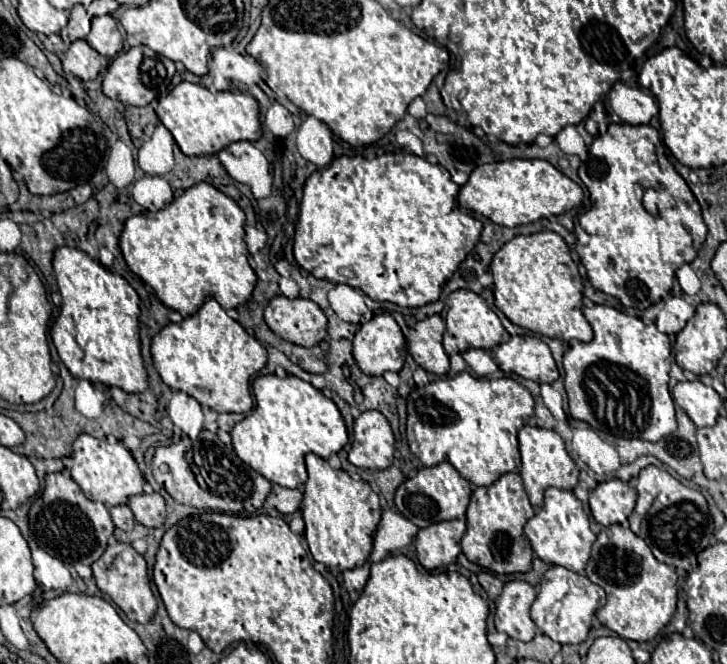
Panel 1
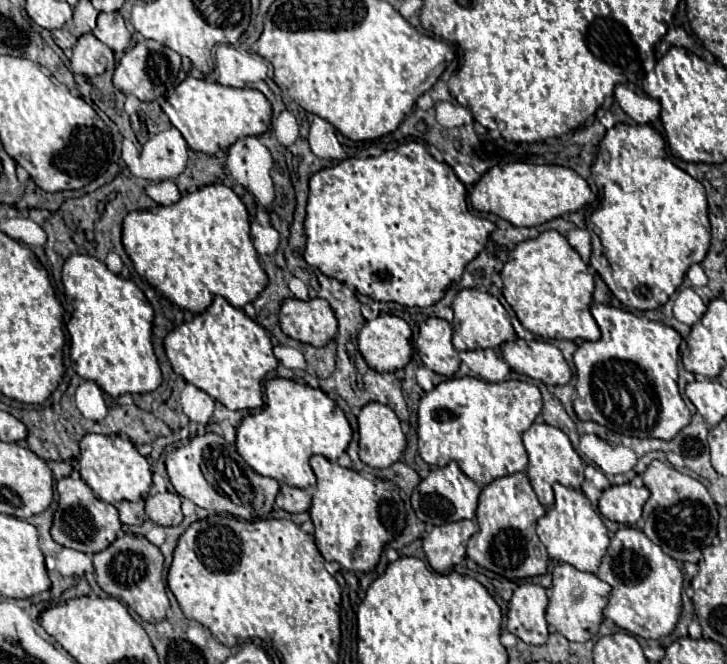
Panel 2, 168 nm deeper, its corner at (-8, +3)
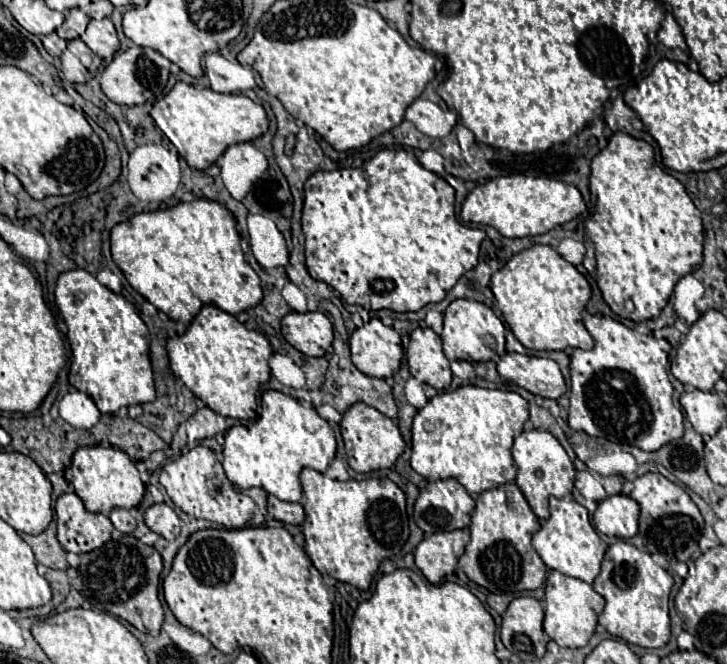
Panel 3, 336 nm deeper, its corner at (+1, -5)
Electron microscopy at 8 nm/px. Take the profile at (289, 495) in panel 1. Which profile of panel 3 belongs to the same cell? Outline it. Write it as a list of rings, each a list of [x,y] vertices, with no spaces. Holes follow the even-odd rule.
[[[268,496],[268,512],[284,524],[302,524],[304,508],[298,502],[284,502],[276,496]]]

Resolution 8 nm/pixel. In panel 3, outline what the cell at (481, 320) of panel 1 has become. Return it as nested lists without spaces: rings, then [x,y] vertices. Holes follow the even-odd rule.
[[[460,298],[454,300],[443,314],[442,347],[449,361],[466,360],[466,362],[484,362],[498,356],[500,348],[504,350],[504,324],[502,320],[482,302]],[[492,334],[498,342],[498,350],[490,350],[484,344],[484,336]]]

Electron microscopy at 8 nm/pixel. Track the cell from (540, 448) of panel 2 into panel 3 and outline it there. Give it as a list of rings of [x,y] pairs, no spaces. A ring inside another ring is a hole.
[[[530,430],[530,432],[522,432],[512,446],[512,456],[514,462],[518,466],[518,476],[516,476],[516,484],[520,486],[522,494],[526,496],[530,508],[534,510],[534,514],[540,520],[548,518],[548,498],[556,496],[562,498],[566,494],[572,492],[574,488],[574,464],[570,462],[566,450],[562,448],[562,444],[546,430]]]

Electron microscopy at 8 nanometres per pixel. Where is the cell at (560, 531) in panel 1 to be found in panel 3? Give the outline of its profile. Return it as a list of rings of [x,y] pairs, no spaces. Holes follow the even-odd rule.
[[[554,496],[550,498],[550,518],[544,520],[542,528],[534,534],[532,546],[550,570],[580,578],[588,584],[592,584],[594,578],[600,574],[600,562],[608,548],[592,528],[588,510],[584,506],[580,506],[576,500]]]

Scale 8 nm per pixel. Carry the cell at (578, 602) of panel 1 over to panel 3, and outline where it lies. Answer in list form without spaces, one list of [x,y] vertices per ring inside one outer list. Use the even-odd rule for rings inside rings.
[[[552,572],[546,580],[546,596],[544,596],[546,608],[544,608],[544,632],[564,648],[582,648],[588,644],[592,638],[596,624],[598,624],[598,614],[604,608],[604,598],[594,592],[590,584],[584,580],[566,576],[562,572]]]

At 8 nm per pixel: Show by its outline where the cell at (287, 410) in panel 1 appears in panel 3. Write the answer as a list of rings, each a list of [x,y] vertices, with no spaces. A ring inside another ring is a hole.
[[[266,390],[262,394],[262,414],[248,428],[238,424],[226,432],[224,442],[224,470],[226,476],[240,488],[264,488],[286,502],[298,502],[302,498],[300,470],[314,468],[326,472],[336,454],[336,436],[330,424],[316,412],[316,408],[298,402],[278,390]]]

